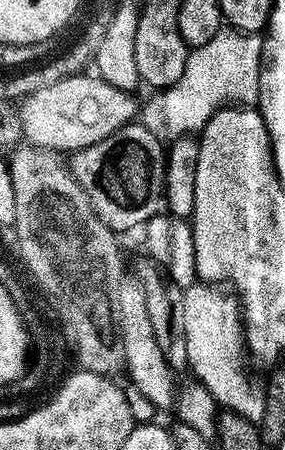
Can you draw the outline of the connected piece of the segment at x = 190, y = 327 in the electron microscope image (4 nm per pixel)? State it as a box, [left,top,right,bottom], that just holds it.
[179,284,267,424]

